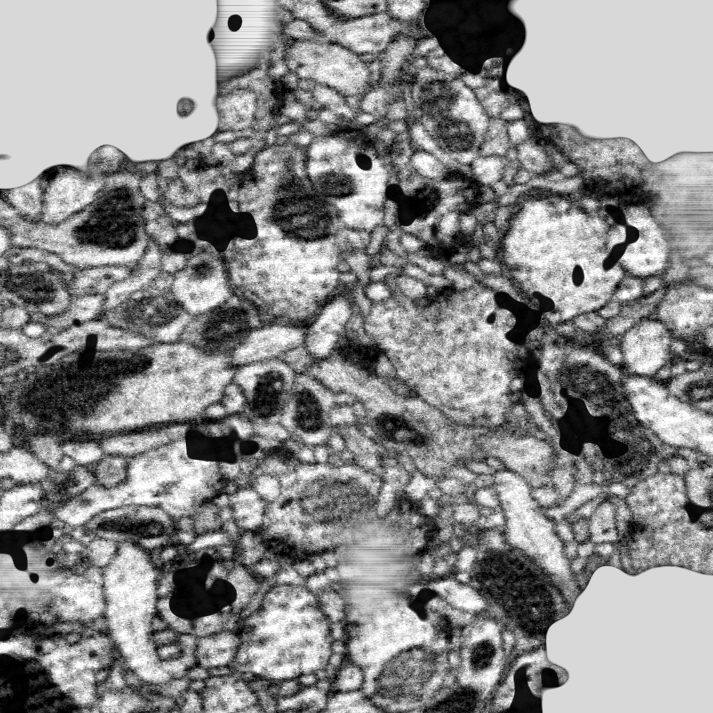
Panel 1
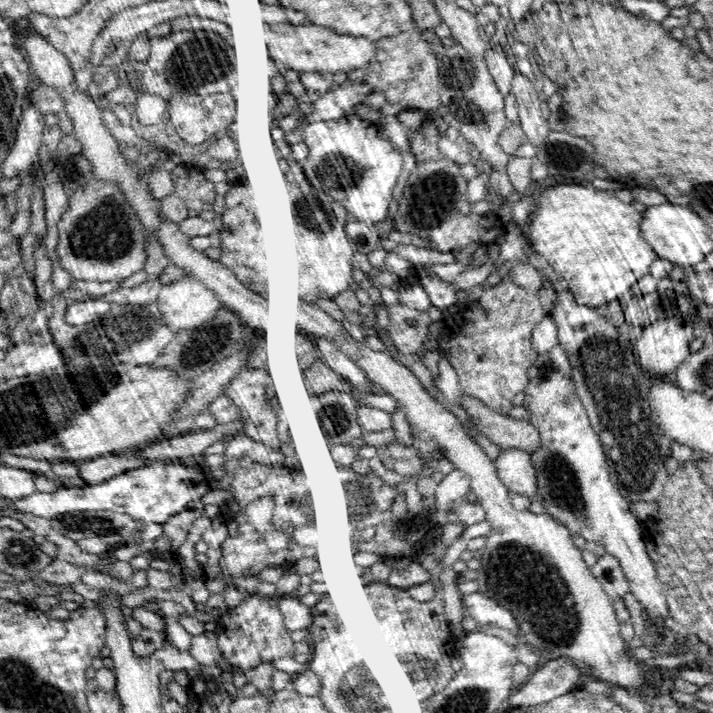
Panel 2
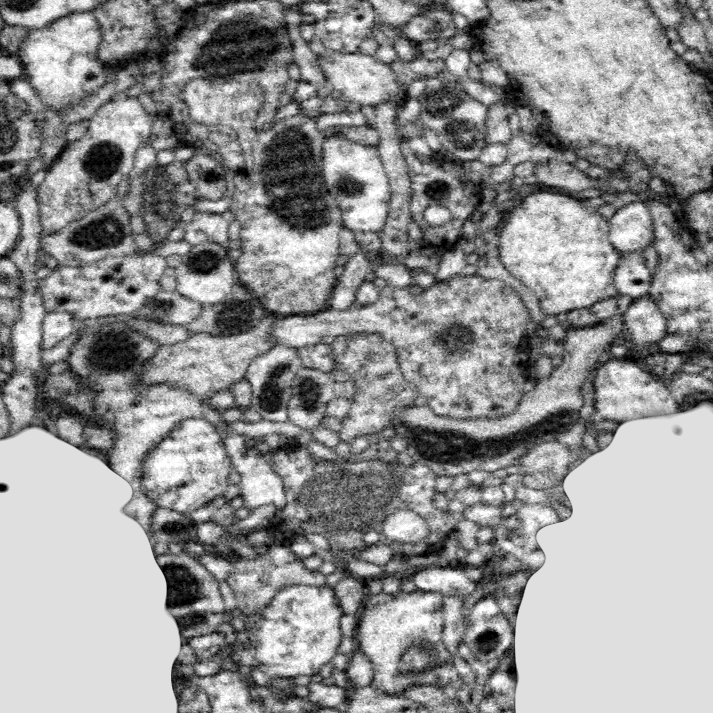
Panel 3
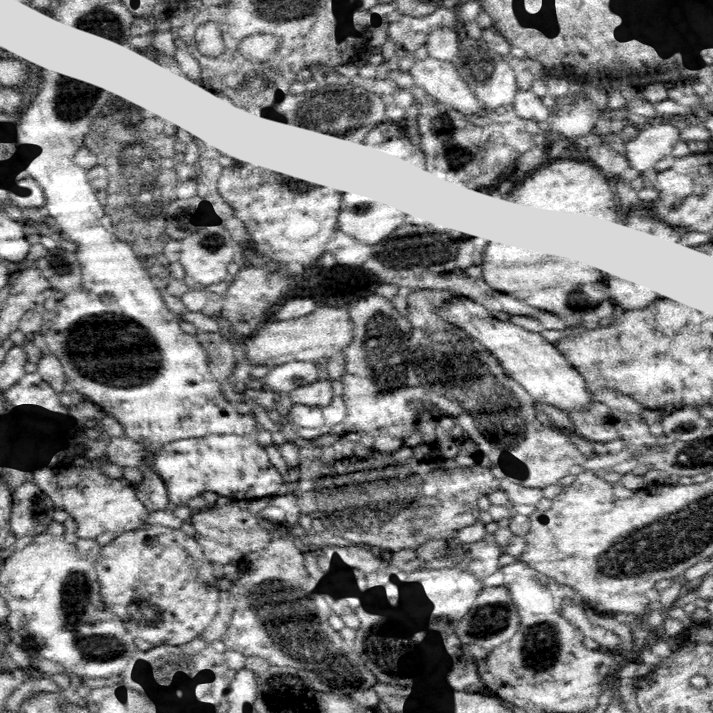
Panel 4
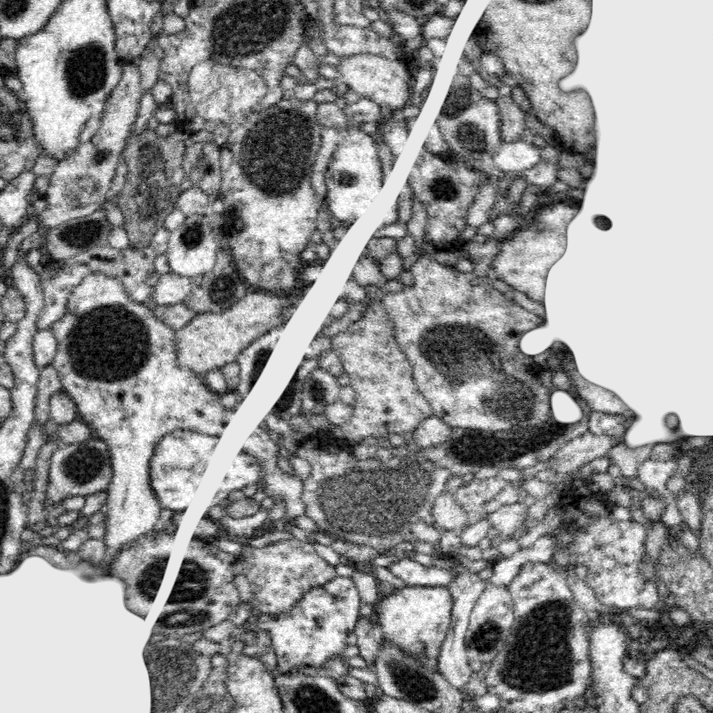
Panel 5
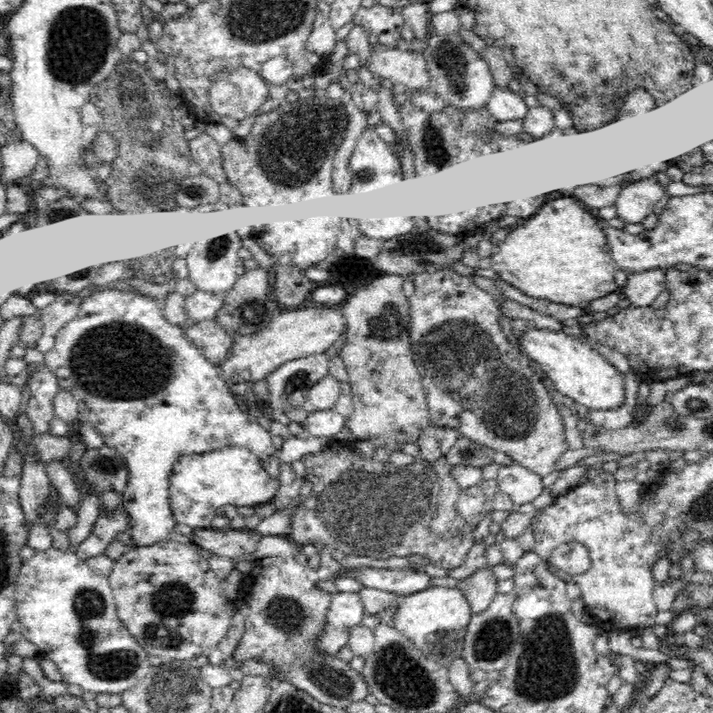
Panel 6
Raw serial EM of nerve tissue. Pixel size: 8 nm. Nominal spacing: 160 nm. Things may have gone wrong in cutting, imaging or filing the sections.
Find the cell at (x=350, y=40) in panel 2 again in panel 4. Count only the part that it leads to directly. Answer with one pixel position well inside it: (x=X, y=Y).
(x=441, y=80)

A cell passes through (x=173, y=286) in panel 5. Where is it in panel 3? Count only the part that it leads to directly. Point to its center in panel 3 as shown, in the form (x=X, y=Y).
(x=170, y=308)

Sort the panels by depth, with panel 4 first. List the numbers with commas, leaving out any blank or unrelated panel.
4, 6, 5, 3, 1, 2

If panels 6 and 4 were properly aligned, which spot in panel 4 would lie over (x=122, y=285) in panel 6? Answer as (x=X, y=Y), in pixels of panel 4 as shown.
(x=111, y=280)

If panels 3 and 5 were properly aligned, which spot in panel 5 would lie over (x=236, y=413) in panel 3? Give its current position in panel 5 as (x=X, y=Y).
(x=223, y=410)

